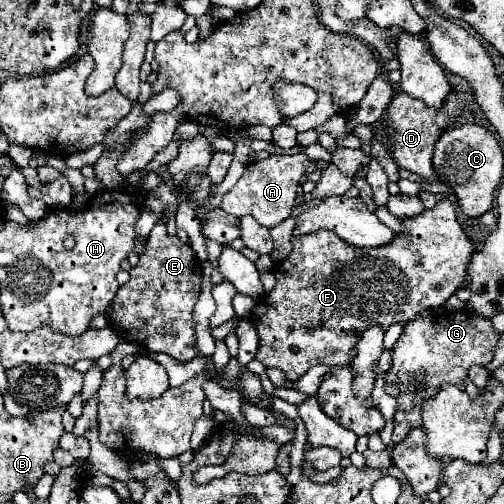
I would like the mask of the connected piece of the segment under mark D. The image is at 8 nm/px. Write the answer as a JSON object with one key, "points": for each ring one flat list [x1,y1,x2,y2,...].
{"points":[[449,93,445,105,435,111,435,109,429,109,423,101,415,101,411,99,409,95,395,95,393,103,389,105,387,109,387,127,389,127,389,137,383,141,387,151,391,153,393,161,403,167,403,169,409,169,421,177,425,177,427,183,433,183,437,181,437,175,433,171,433,165,431,165,431,157,433,157,433,145,437,143,441,131,451,123,451,119,457,117,457,111,463,107,461,103,461,93]]}

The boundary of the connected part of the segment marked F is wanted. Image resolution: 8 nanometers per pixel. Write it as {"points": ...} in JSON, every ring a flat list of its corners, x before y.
{"points":[[441,199,433,209,425,209,417,217,403,219,401,225,403,231,395,233,391,243,375,249,353,247,333,231,315,231,293,237,293,251,285,261,273,267,277,283,273,291,261,299,259,307,263,307,263,311,251,311,251,321,259,335,255,359,265,367,281,369,285,381,291,383,299,381,315,365,347,365,361,333,373,323,389,323,381,325,383,329,399,321,409,323,423,309,441,307,461,285,467,285,467,267,469,257,473,255,473,243,461,229,453,203]]}

